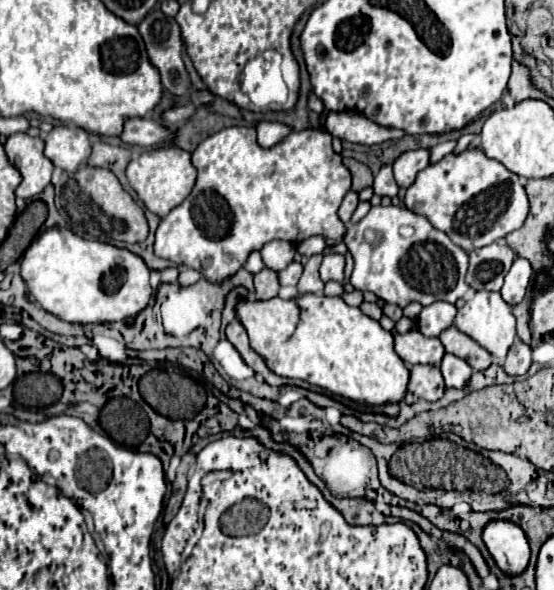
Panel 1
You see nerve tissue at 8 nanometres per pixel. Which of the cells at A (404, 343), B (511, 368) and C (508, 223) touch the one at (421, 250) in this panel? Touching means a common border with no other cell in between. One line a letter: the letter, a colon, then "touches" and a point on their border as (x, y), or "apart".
A: apart
B: apart
C: touches (435, 227)

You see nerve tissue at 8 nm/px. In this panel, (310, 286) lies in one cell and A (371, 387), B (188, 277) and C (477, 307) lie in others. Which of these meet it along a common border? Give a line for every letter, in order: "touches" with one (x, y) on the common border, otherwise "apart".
A: touches (311, 292)
B: apart
C: apart

